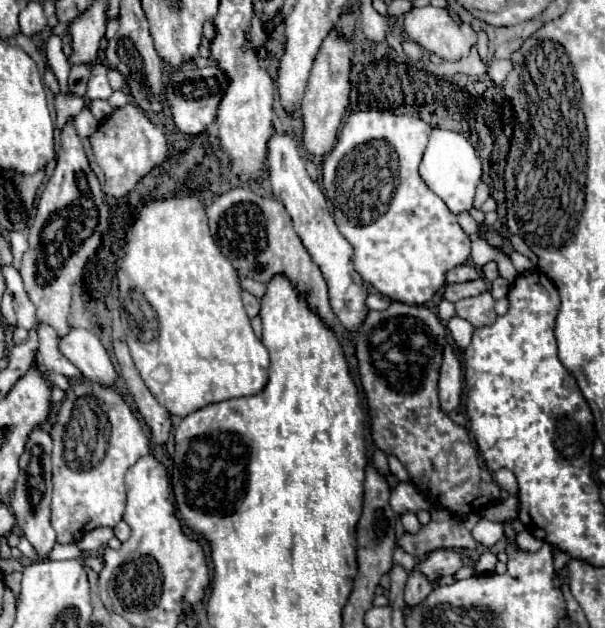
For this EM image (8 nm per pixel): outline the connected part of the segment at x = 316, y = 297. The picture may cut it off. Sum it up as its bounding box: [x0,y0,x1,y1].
[204,187,336,329]

